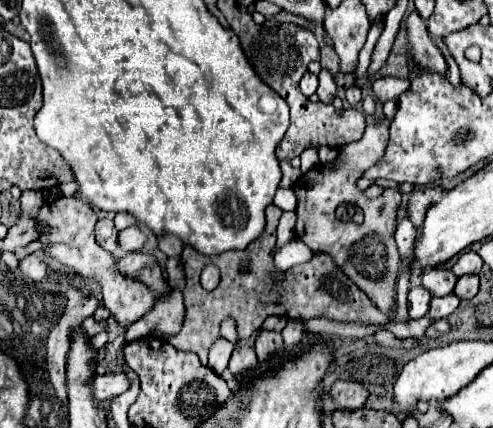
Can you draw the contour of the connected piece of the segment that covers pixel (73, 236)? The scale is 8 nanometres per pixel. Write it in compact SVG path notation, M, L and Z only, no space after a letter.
M61 196L55 202L45 202L37 212L35 222L39 228L39 242L43 244L43 252L59 260L61 264L71 266L71 270L79 272L83 278L97 282L101 286L103 306L111 312L111 316L115 316L117 324L129 328L133 322L141 320L153 308L153 294L137 280L119 274L115 270L113 256L107 250L99 248L99 244L95 242L93 226L97 222L97 216L93 214L87 202L75 196Z

